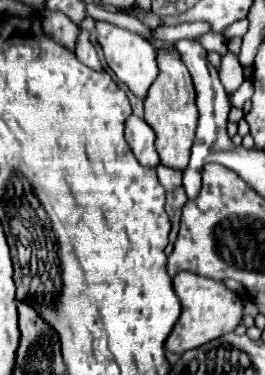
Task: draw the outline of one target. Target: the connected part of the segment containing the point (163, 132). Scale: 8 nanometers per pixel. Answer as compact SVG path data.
M161 50L157 62L159 76L145 98L145 122L155 132L155 150L161 158L161 164L173 170L185 170L189 164L189 150L195 140L195 124L199 118L195 104L195 88L187 66L181 62L179 52Z

